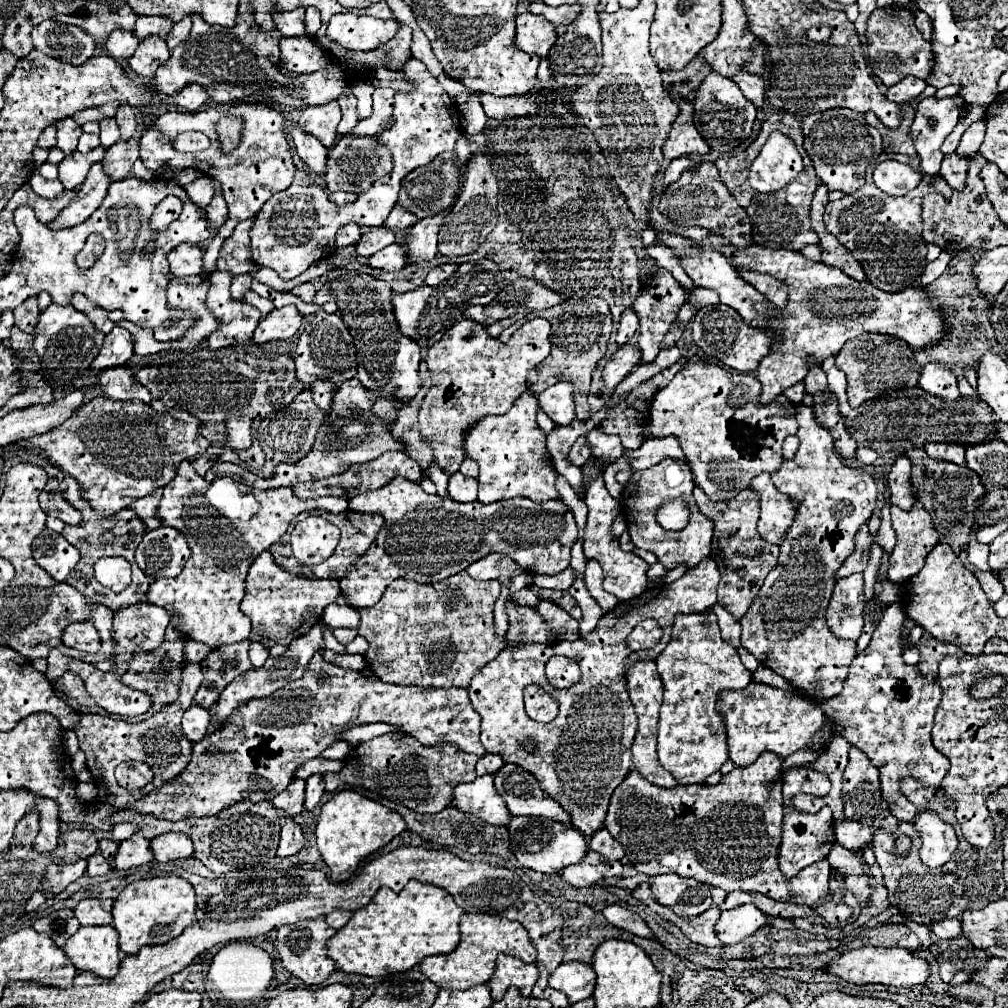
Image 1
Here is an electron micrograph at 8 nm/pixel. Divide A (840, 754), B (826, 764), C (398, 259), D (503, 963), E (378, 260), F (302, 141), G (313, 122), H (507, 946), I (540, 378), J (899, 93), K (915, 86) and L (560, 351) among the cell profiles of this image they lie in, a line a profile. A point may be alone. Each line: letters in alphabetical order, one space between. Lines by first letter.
A B
C E
D
F
G
H
I L
J K

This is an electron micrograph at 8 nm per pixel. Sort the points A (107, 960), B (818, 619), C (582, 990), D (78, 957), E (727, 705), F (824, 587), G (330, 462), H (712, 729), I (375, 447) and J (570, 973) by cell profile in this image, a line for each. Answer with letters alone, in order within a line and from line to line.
A D
B F
C J
E
G I
H

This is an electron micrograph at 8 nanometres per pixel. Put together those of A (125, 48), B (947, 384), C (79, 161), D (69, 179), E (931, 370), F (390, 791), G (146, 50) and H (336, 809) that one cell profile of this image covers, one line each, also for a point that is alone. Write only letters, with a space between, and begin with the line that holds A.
A
B E
C D
F
G
H

